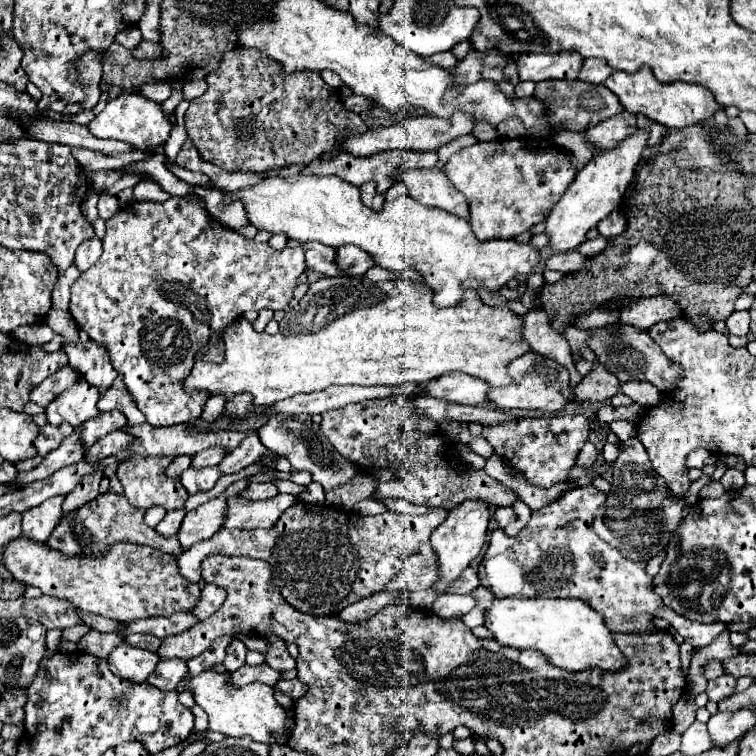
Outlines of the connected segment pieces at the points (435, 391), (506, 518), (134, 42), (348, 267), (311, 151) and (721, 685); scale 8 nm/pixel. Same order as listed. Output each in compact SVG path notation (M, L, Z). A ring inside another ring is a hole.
M449 372L441 376L439 380L433 380L429 384L423 384L423 394L449 400L457 404L469 404L469 406L481 406L489 404L489 384L485 380L461 374L461 372Z
M503 506L503 508L495 510L495 520L497 520L499 528L505 528L509 522L517 520L517 514L515 514L515 510L511 506Z
M135 26L135 28L121 30L121 32L115 36L115 40L117 40L121 46L125 46L125 48L129 48L129 50L135 50L143 38L141 38L141 32L139 32L139 28Z
M341 246L337 250L337 264L345 274L361 276L371 266L375 266L375 260L371 260L371 256L363 252L359 246Z
M235 48L223 56L219 68L207 76L207 92L191 100L185 114L185 128L203 160L229 168L229 172L269 172L289 164L309 164L327 152L333 152L341 132L347 138L361 136L369 128L359 114L347 112L339 100L339 94L329 88L317 72L291 72L279 76L275 60L267 60L253 48Z
M723 674L719 678L709 681L706 694L710 701L719 703L734 694L737 679L730 674Z

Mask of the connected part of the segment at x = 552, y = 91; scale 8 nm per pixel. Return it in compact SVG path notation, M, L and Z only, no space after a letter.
M543 80L535 84L535 98L541 100L551 112L551 124L563 124L563 128L571 132L585 132L595 124L623 112L617 96L611 94L609 88L603 84L587 84L581 80Z

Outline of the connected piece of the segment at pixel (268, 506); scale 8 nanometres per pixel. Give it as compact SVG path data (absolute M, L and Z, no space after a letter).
M277 494L275 498L263 500L263 502L251 502L241 496L231 498L227 504L227 520L225 528L233 530L253 530L253 528L273 528L273 524L279 520L279 516L291 508L291 504L297 504L299 498L291 494Z

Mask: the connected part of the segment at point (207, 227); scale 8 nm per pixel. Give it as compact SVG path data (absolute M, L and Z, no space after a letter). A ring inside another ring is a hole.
M171 196L163 204L133 202L105 224L103 254L71 286L69 312L93 342L107 348L111 366L123 374L125 386L131 390L137 408L145 414L147 424L173 426L195 420L209 400L207 392L183 392L183 380L191 374L197 352L217 336L219 342L207 350L205 360L223 362L221 332L227 324L235 322L247 310L285 310L293 298L295 280L305 272L303 248L297 246L277 252L267 242L257 244L231 228L221 228L197 198Z

